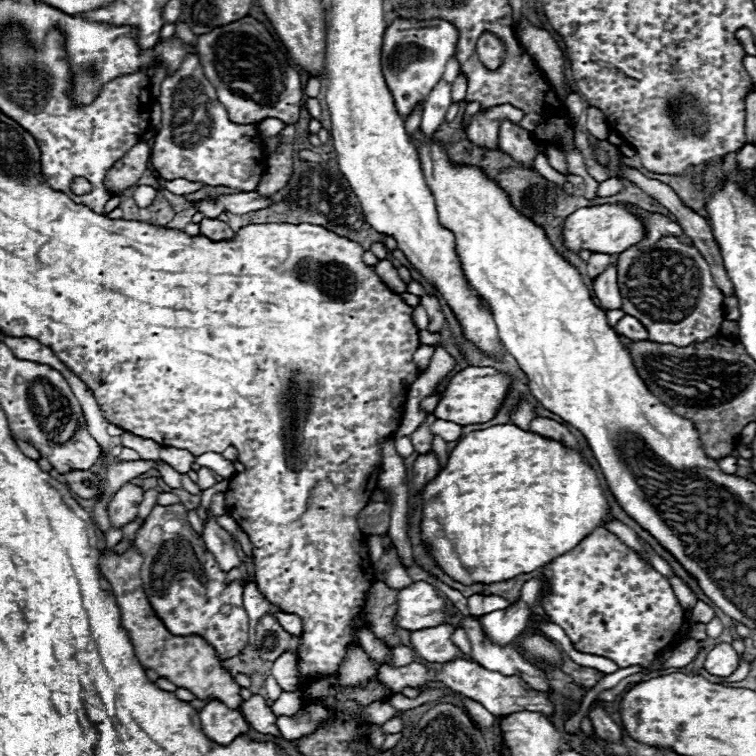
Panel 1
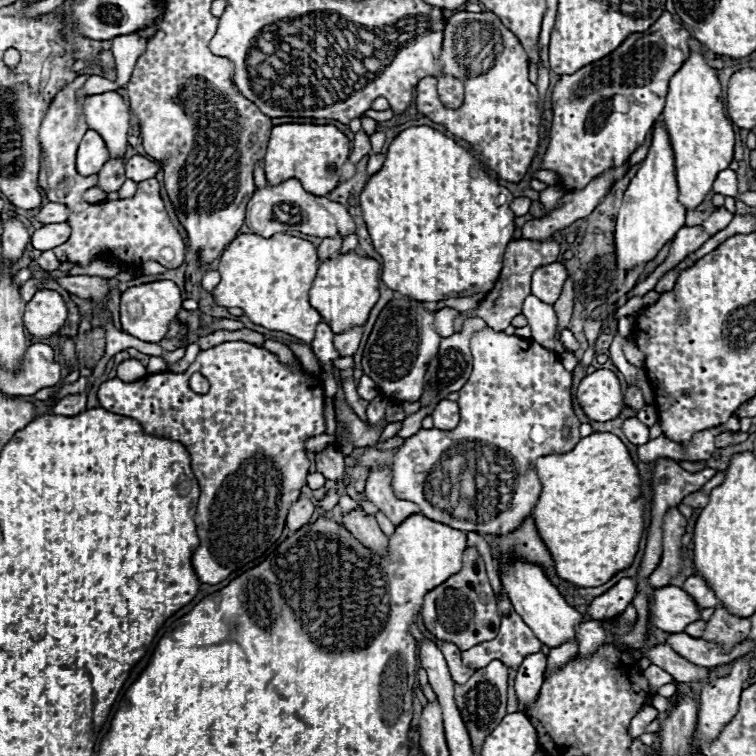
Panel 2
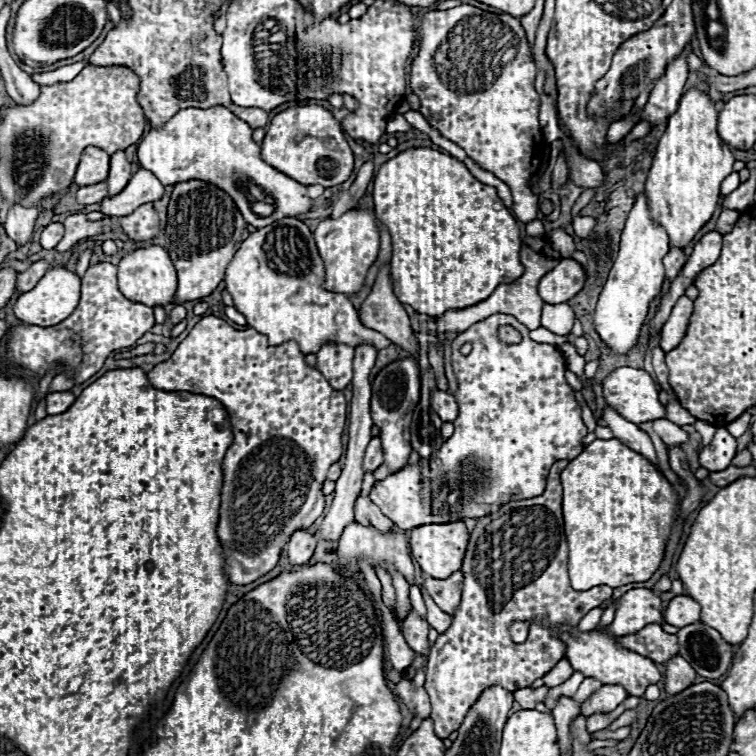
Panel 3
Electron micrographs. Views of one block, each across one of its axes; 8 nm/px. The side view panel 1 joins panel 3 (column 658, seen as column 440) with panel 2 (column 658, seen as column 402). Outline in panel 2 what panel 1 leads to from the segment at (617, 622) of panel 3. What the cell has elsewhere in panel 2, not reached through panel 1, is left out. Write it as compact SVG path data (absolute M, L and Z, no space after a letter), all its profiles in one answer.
M678 586L656 588L648 600L648 624L664 632L684 632L690 622L700 620L702 608Z

